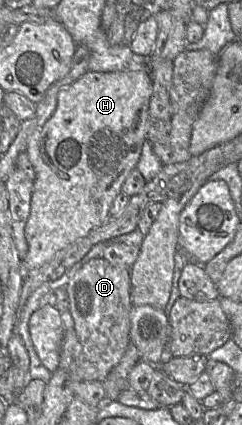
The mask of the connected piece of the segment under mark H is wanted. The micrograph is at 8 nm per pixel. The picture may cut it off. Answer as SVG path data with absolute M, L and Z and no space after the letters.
M147 68L135 71L87 71L58 92L57 106L46 123L28 138L26 153L36 173L30 214L25 225L28 252L22 260L24 273L41 267L61 250L103 225L109 209L121 193L129 173L136 168L147 140L149 103L153 82Z

